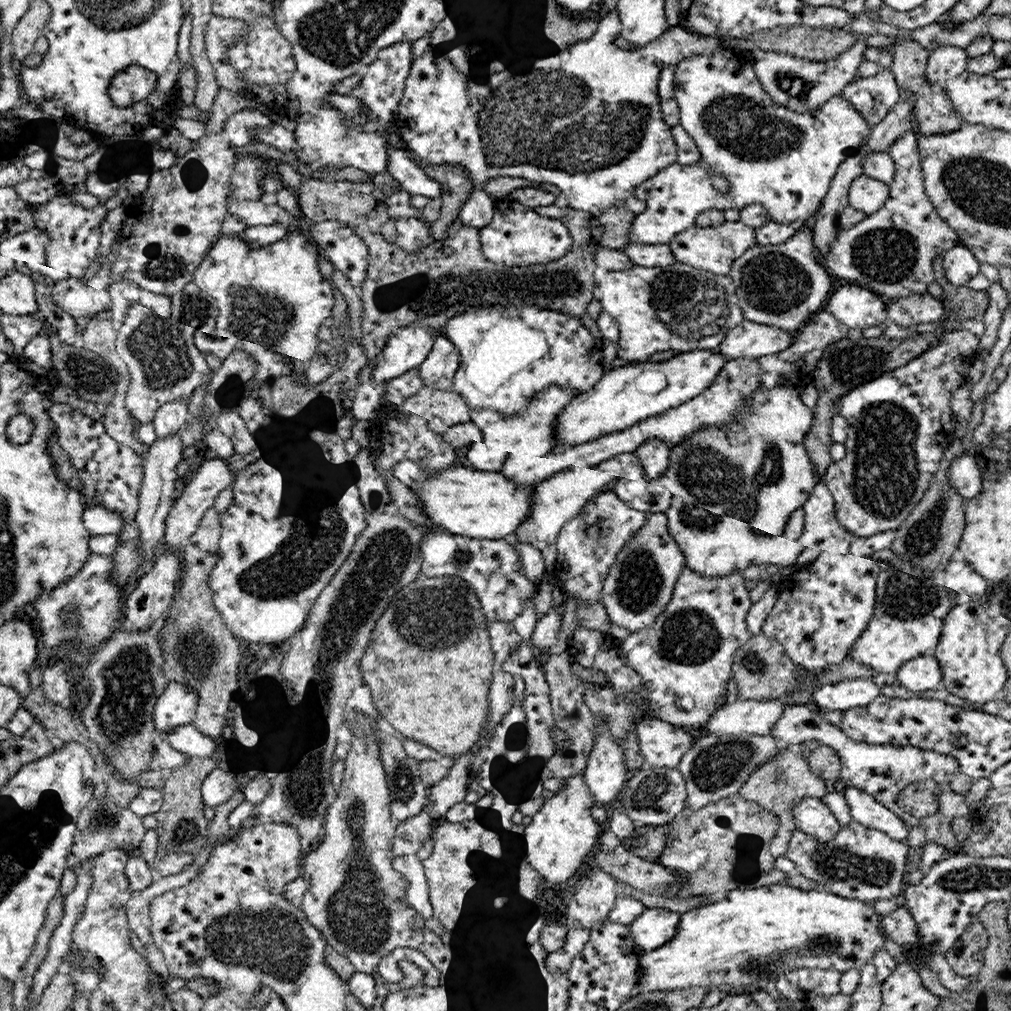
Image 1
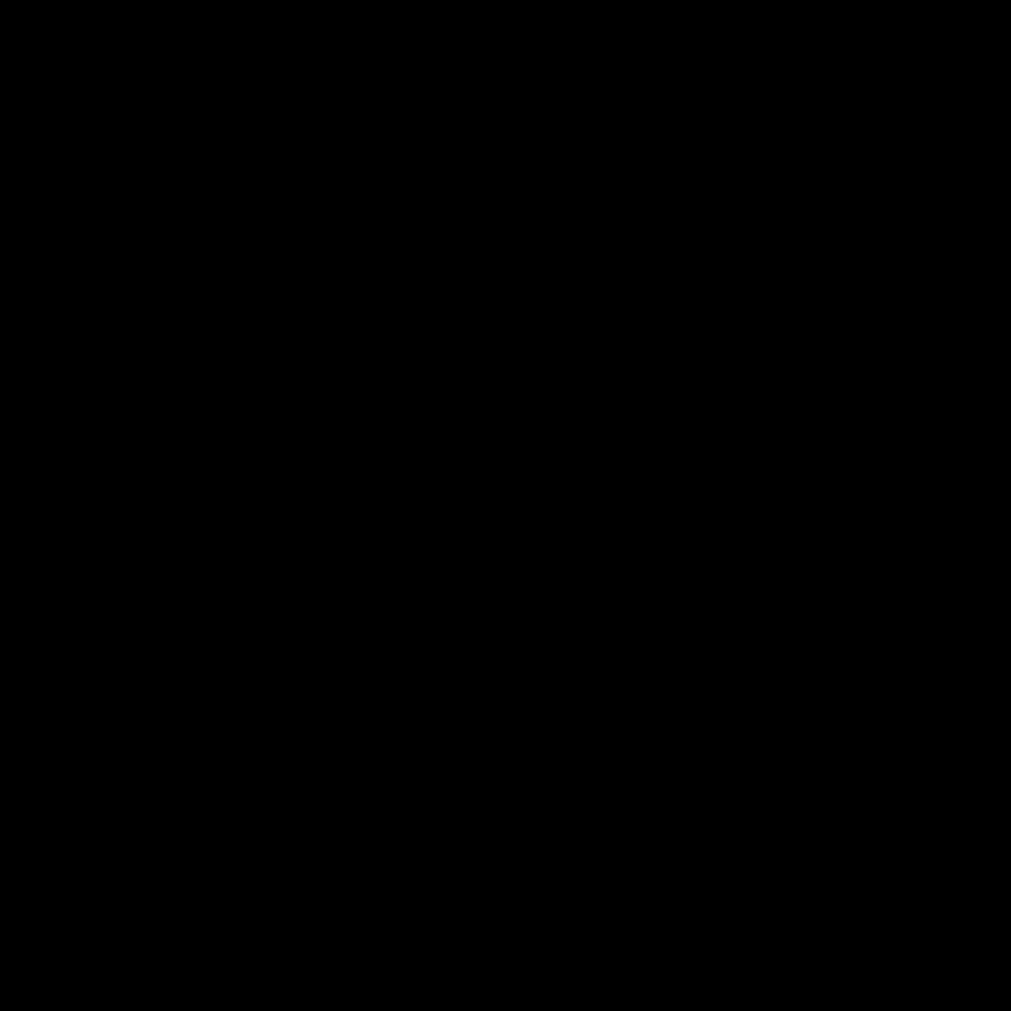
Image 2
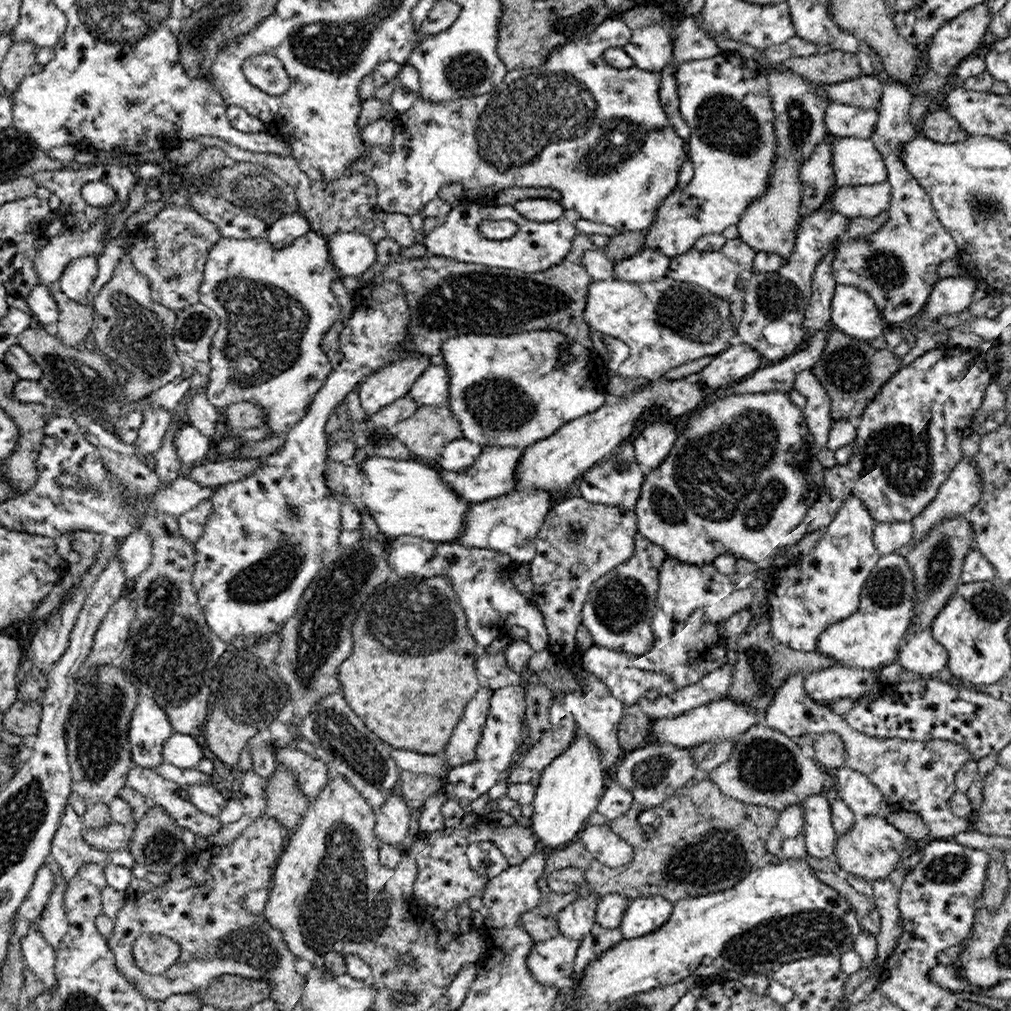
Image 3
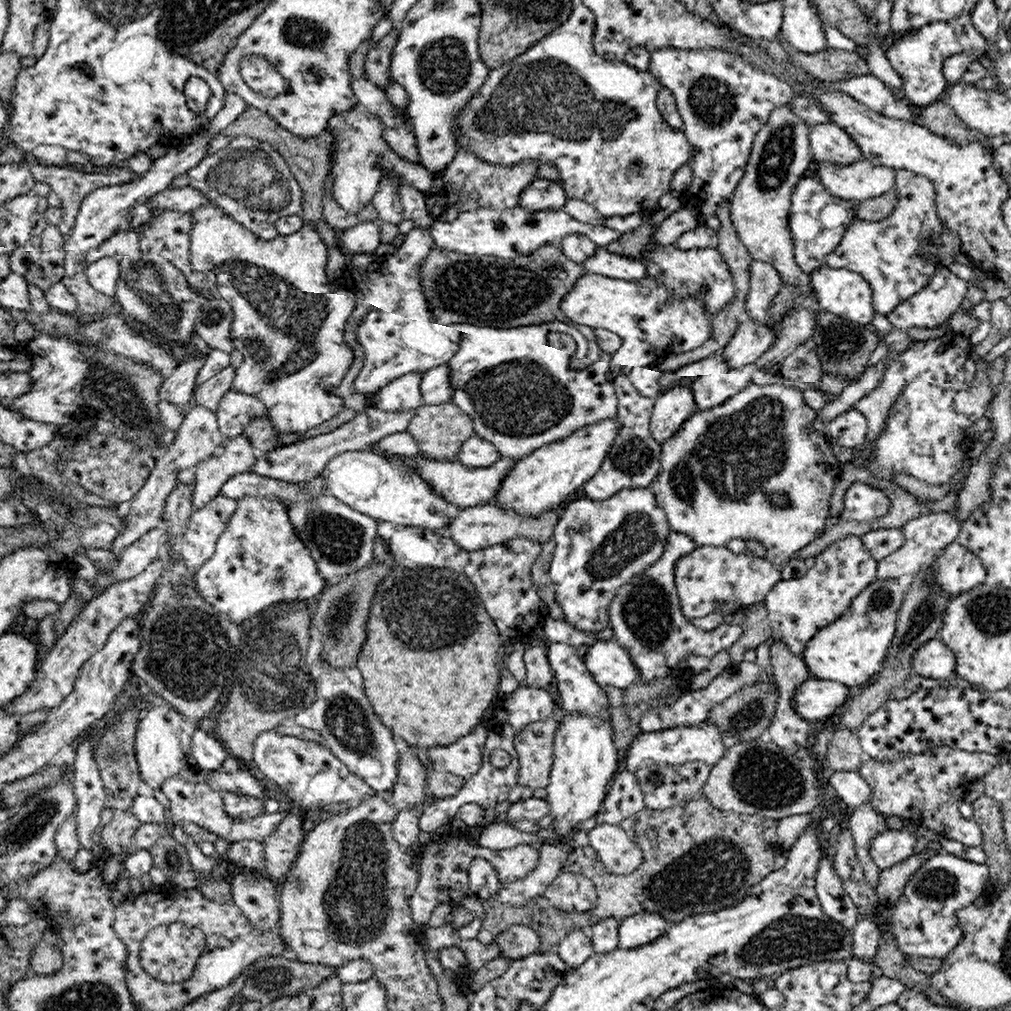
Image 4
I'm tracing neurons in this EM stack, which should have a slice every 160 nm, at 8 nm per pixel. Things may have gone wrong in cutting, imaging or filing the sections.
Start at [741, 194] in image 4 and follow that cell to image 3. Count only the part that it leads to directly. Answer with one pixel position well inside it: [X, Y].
[769, 225]

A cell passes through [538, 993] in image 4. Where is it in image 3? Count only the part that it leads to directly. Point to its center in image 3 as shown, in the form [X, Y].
[553, 959]

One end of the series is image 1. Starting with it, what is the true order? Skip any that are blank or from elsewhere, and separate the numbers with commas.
1, 3, 4

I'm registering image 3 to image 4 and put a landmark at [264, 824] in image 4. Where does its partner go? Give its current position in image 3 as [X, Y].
[243, 830]

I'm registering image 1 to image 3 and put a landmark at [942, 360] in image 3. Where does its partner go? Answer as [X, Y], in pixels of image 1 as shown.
[938, 347]

